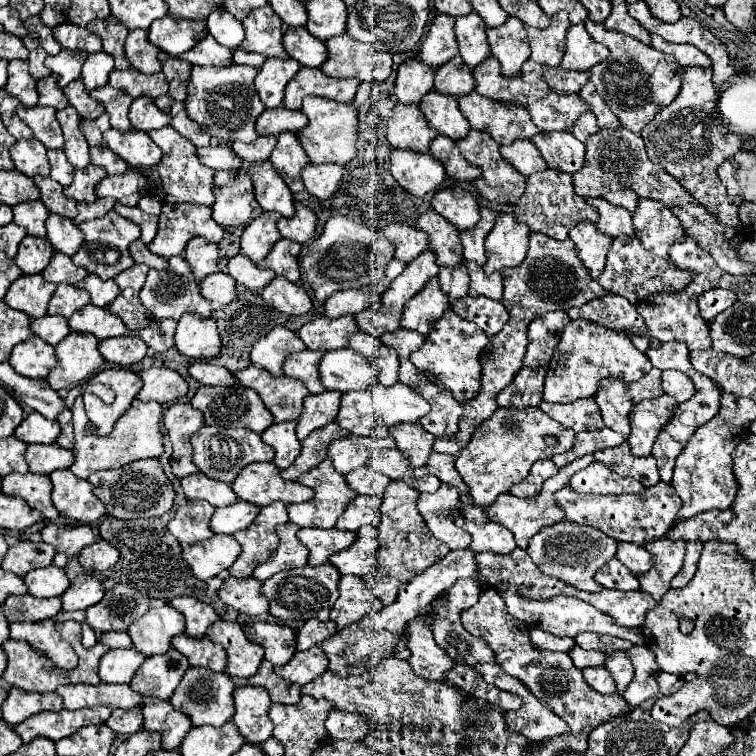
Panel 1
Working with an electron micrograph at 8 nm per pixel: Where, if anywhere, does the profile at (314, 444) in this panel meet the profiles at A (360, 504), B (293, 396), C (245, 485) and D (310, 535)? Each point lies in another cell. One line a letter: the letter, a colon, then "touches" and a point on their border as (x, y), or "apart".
A: apart
B: apart
C: touches (286, 479)
D: apart

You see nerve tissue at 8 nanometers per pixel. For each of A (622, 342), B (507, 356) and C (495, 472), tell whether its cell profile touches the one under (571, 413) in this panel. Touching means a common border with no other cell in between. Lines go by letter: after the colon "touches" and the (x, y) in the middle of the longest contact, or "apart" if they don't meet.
A: touches (568, 401)
B: apart
C: touches (555, 419)

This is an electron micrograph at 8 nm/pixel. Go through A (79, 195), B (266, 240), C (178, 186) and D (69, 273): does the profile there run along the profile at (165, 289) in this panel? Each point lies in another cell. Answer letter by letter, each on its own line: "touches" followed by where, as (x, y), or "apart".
A: apart
B: apart
C: apart
D: apart

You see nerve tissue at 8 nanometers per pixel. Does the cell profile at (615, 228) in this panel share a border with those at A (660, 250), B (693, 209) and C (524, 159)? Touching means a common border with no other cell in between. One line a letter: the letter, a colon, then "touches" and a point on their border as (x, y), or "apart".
A: touches (632, 224)
B: touches (594, 197)
C: apart

